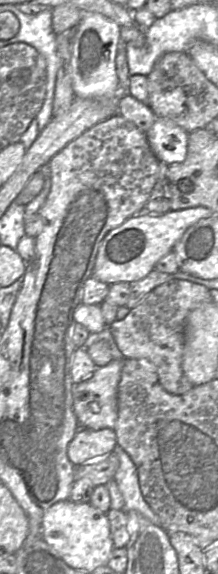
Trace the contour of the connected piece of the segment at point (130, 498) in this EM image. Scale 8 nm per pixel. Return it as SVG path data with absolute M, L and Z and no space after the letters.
M118 444L111 453L114 453L119 460L114 480L124 499L123 510L137 511L154 525L161 526L159 516L150 508L141 493L138 472L130 456Z

